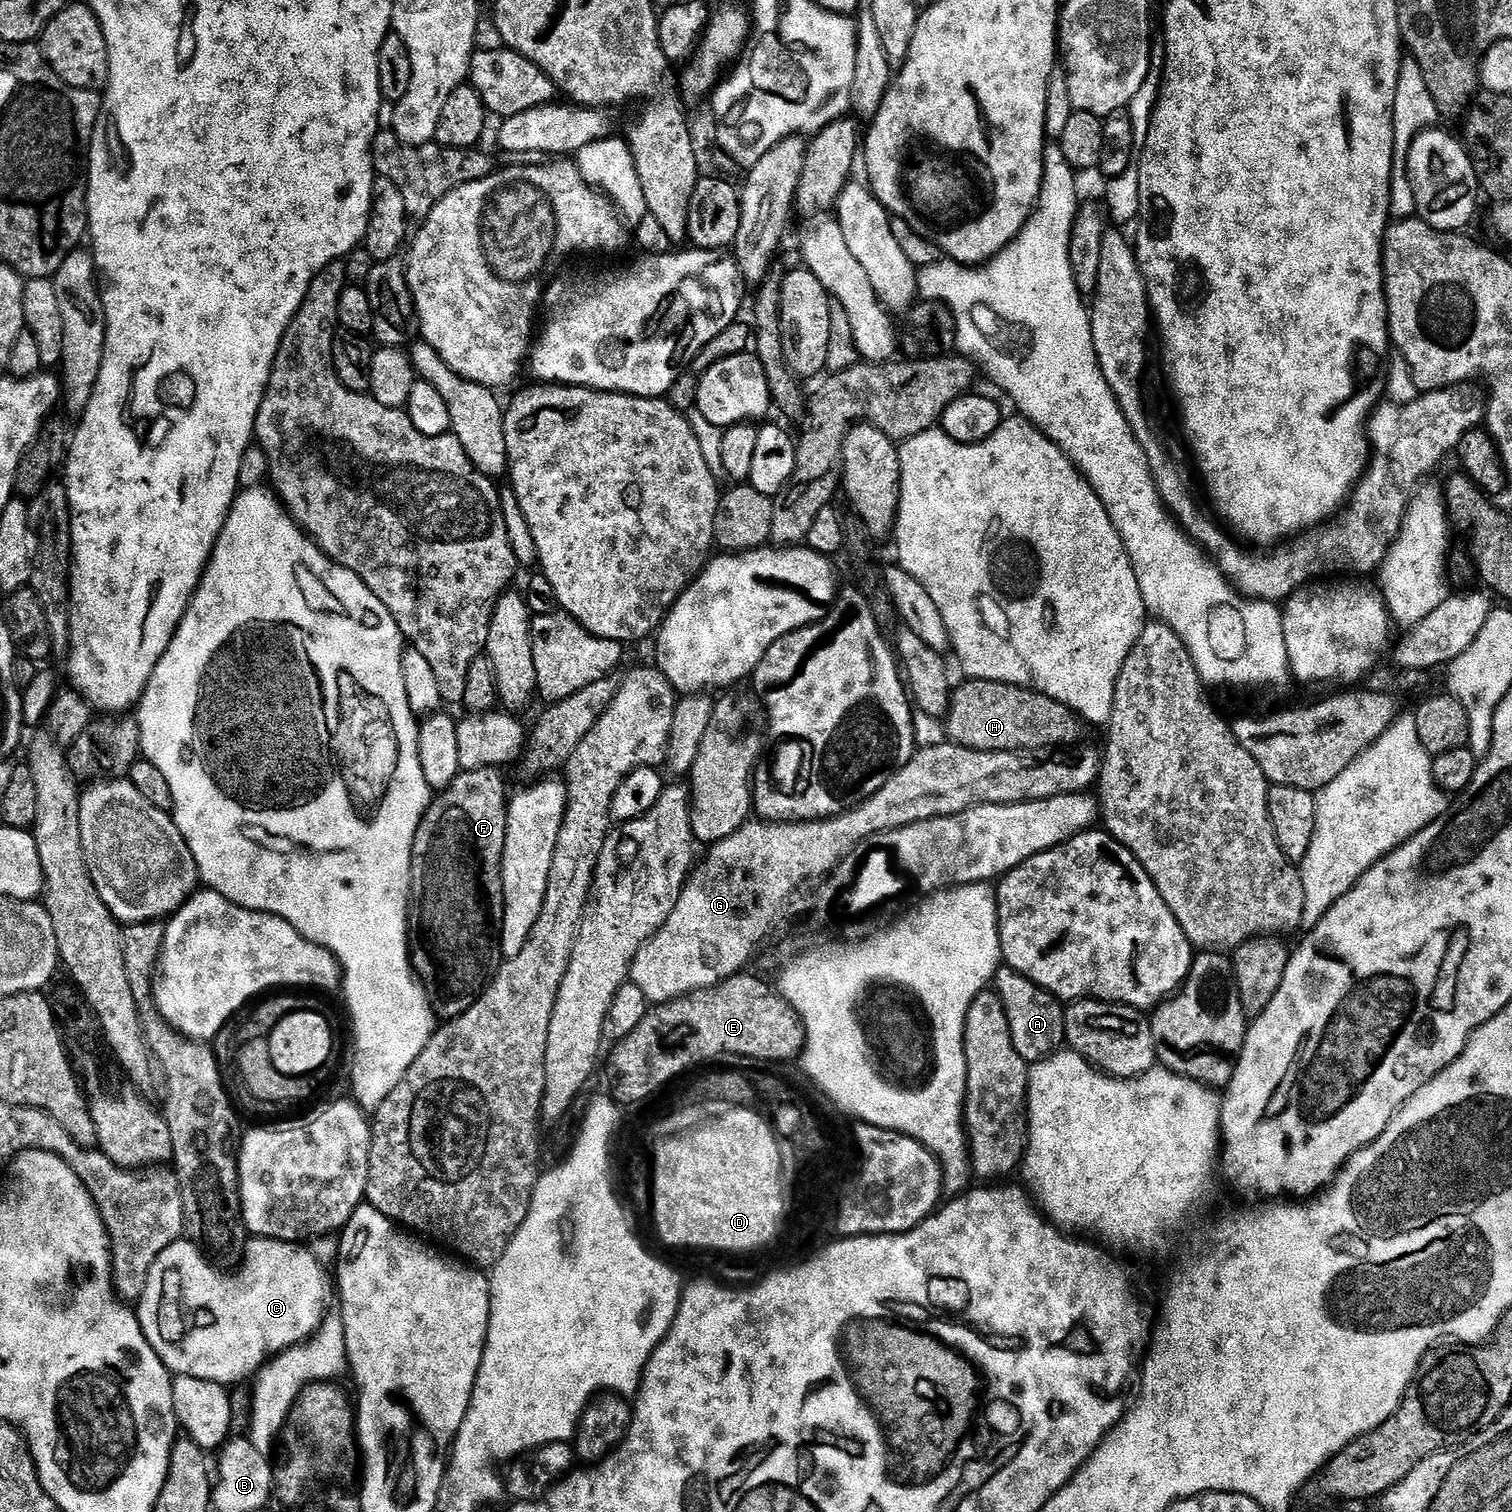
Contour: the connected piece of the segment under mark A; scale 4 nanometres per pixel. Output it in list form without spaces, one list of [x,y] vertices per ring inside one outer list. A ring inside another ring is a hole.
[[[1007,966],[996,972],[994,991],[1002,998],[1002,1006],[1006,1006],[1006,1018],[1010,1022],[1010,1034],[1014,1038],[1014,1050],[1022,1054],[1022,1058],[1030,1066],[1040,1060],[1049,1060],[1065,1047],[1066,1022],[1065,1005],[1052,993],[1039,988],[1030,978],[1018,974]]]

